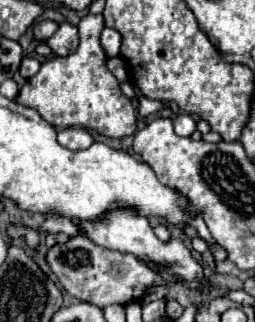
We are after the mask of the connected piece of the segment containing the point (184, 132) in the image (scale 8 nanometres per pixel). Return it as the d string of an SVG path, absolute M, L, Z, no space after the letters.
M187 113L177 115L173 123L175 123L175 133L177 133L179 137L191 137L191 133L197 129L195 119L193 119L191 115L187 115Z

